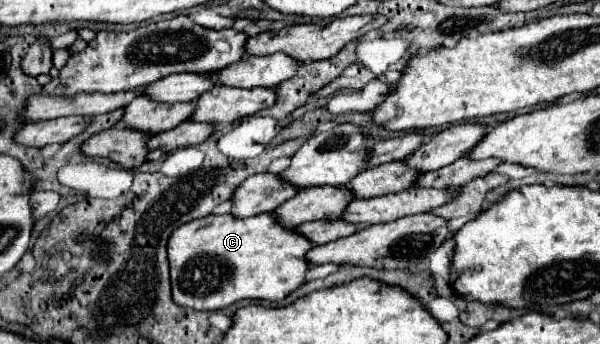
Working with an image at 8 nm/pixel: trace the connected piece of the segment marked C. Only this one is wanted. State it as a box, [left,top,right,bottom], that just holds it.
[166,214,312,312]

